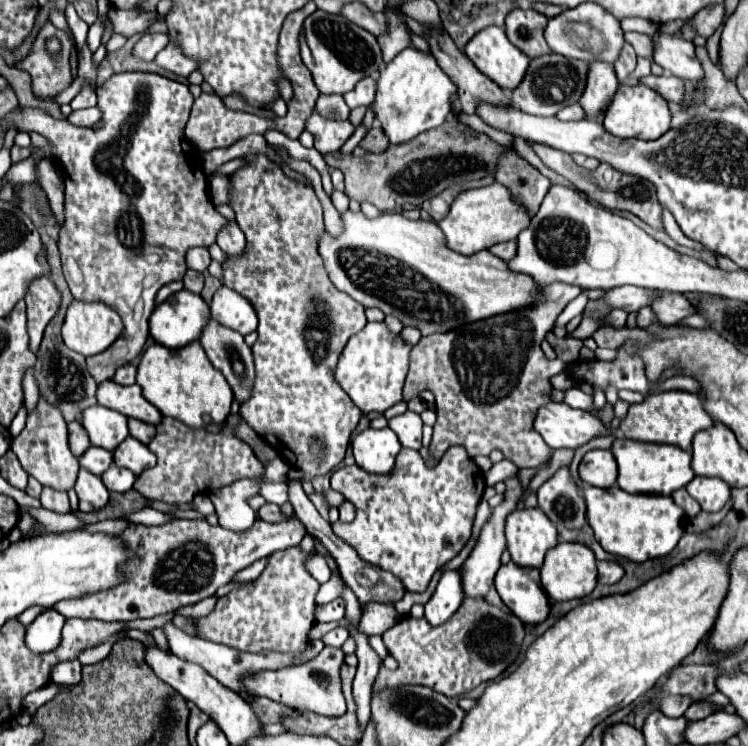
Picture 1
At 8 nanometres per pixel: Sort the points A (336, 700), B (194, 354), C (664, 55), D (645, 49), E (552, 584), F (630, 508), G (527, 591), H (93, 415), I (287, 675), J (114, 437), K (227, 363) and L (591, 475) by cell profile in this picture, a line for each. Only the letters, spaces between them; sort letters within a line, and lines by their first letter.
A I
B
C
D
E
F
G
H J
K
L

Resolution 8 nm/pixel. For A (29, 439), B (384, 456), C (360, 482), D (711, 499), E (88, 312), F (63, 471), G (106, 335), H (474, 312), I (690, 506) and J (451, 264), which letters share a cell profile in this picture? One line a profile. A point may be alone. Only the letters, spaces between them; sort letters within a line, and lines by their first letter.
A F
B
C
D
E G
H J
I

